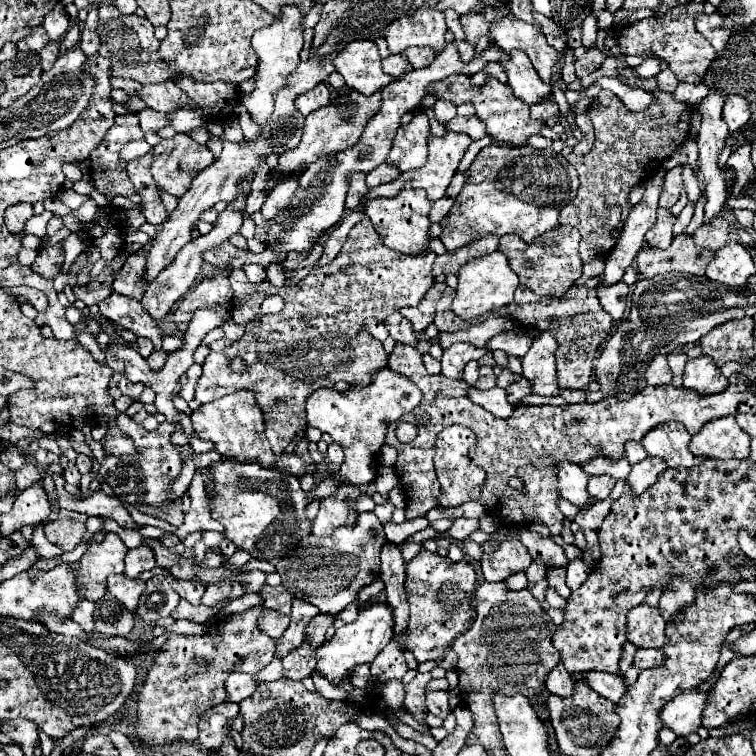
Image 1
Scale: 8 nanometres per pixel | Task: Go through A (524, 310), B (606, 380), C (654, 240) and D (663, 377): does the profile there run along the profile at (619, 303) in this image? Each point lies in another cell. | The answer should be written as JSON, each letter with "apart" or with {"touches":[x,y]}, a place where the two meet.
{"A":{"touches":[602,307]},"B":{"touches":[628,306]},"C":"apart","D":"apart"}

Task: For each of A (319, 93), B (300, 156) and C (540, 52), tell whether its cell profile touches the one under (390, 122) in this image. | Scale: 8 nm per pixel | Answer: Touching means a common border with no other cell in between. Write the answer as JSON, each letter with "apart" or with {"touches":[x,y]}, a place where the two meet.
{"A":"apart","B":{"touches":[357,140]},"C":{"touches":[500,47]}}

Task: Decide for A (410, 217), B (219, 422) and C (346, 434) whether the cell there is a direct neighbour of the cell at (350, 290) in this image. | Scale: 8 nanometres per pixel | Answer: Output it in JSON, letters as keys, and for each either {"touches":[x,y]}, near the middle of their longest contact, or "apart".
{"A":{"touches":[388,246]},"B":{"touches":[262,410]},"C":{"touches":[370,377]}}

